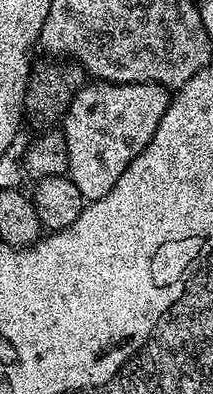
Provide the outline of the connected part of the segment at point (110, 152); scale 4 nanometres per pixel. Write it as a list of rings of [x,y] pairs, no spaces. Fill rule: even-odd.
[[[111,81],[87,83],[78,90],[68,111],[62,116],[60,128],[68,143],[68,175],[80,187],[83,202],[89,203],[108,195],[116,187],[116,179],[124,175],[124,167],[148,147],[164,111],[168,111],[172,93],[165,85],[128,83],[114,85]]]

